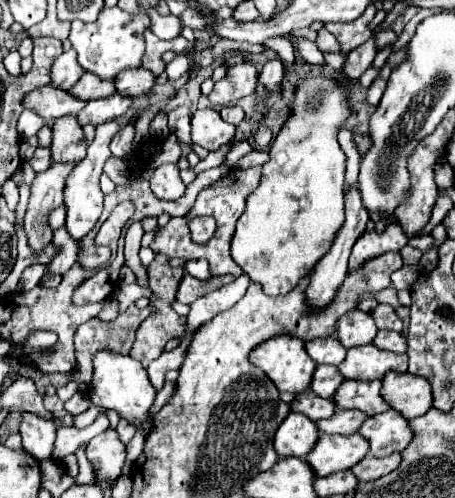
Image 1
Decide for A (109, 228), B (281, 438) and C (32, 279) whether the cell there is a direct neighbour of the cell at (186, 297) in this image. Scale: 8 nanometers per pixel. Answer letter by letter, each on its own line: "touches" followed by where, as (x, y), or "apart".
A: apart
B: apart
C: apart

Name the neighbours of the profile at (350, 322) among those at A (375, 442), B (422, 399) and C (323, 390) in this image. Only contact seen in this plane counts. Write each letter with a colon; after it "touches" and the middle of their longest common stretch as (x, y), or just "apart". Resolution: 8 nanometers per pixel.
A: apart
B: apart
C: apart

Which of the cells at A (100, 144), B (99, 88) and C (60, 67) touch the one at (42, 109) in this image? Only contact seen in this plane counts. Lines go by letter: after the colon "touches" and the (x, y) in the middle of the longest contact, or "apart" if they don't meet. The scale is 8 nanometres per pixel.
A: apart
B: touches (76, 96)
C: touches (58, 87)

